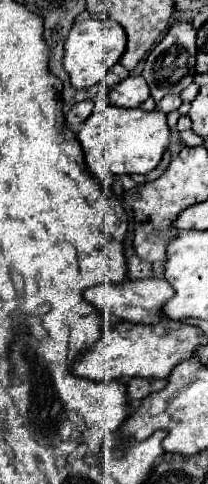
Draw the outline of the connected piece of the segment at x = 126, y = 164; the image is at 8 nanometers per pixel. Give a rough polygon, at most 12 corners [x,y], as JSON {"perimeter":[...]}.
{"perimeter":[[108,105],[78,131],[96,179],[150,173],[170,141],[160,111]]}

